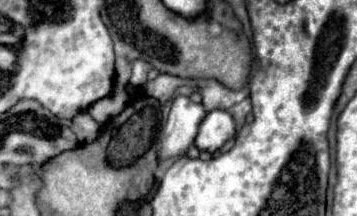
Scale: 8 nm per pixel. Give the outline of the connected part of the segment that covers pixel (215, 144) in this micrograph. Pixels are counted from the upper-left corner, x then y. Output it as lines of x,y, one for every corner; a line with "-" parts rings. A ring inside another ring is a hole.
215,109
207,113
203,123
199,125
199,133
193,141
193,145
199,151
215,153
225,141
229,141
235,135
235,121
227,111

